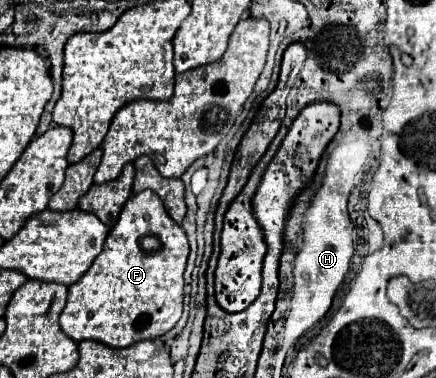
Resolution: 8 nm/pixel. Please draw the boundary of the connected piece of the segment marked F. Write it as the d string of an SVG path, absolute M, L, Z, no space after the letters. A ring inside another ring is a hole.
M151 190L133 194L117 224L111 228L103 252L97 256L93 266L69 286L67 304L61 312L61 330L75 342L95 340L111 348L127 348L139 340L153 340L169 332L181 318L183 312L183 270L189 254L185 230L167 216L167 210L159 196Z

